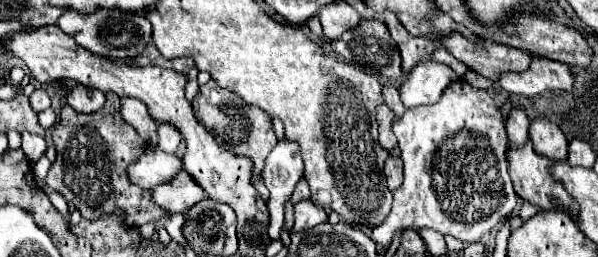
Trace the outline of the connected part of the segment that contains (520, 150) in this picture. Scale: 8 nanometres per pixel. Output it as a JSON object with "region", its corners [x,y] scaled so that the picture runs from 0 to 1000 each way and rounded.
{"region":[[[881,549],[878,564],[858,564],[855,556],[851,588],[848,588],[848,626],[851,626],[851,681],[855,681],[855,704],[858,704],[858,728],[861,728],[861,743],[865,743],[865,759],[871,774],[898,798],[905,821],[921,821],[921,813],[935,813],[931,798],[921,790],[921,767],[931,767],[941,798],[952,805],[952,829],[958,844],[965,837],[965,790],[952,767],[945,728],[921,689],[921,626],[905,611],[905,603],[898,603],[891,588],[888,549]]]}

